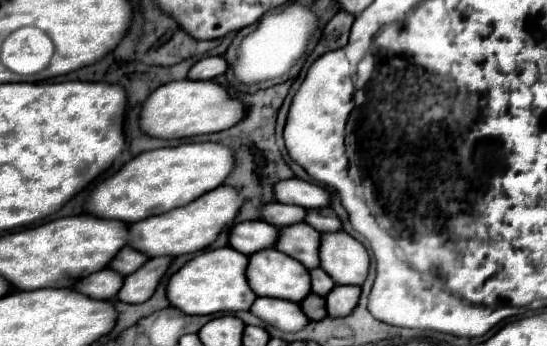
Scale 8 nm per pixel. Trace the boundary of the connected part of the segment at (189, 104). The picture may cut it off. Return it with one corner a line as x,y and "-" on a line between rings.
173,81
155,89
141,105
139,127
149,137
183,139
203,133
217,133
233,127
245,115
241,101
231,99
227,91
213,81

